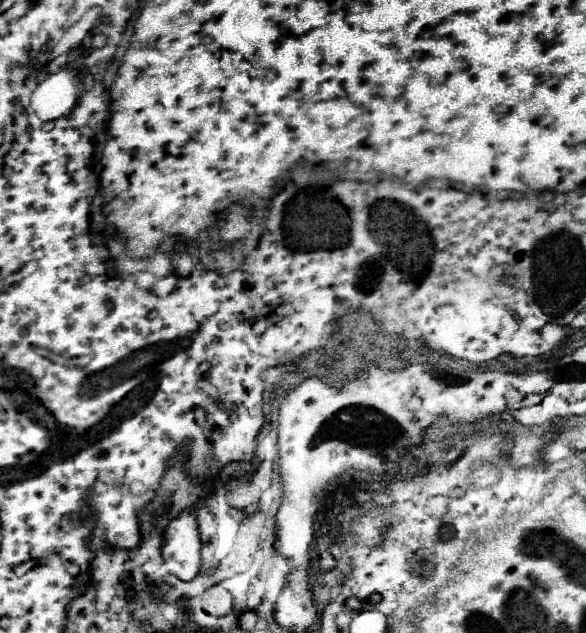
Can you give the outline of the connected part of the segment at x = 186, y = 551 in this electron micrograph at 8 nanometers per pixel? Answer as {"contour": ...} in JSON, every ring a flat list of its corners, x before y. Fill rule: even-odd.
{"contour":[[182,515,174,519,168,525,164,539,166,545,162,555,166,569,184,581,194,579,200,565,200,535,194,517]]}

